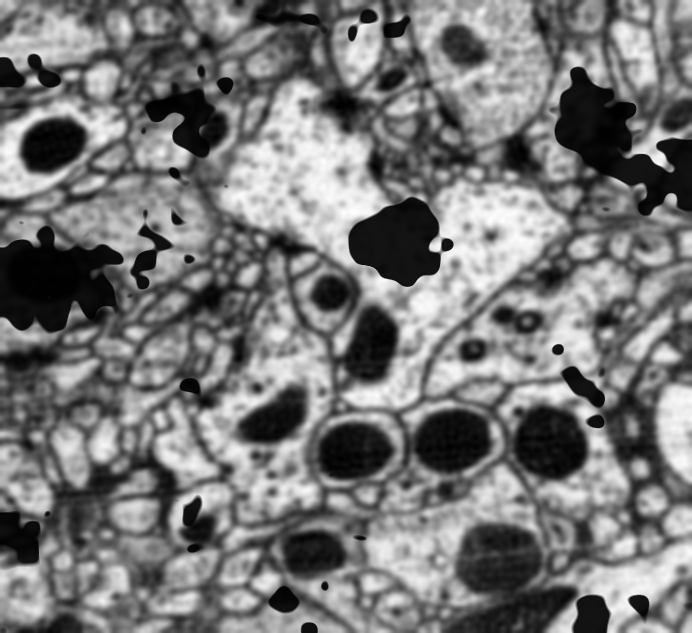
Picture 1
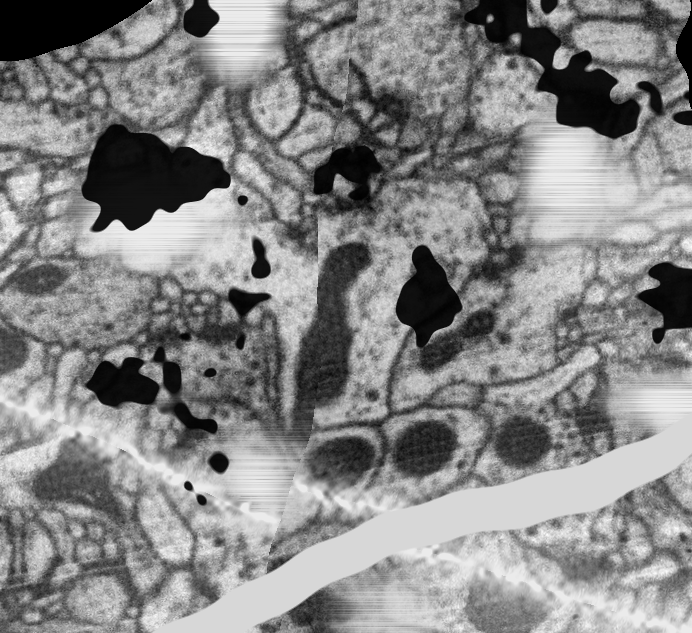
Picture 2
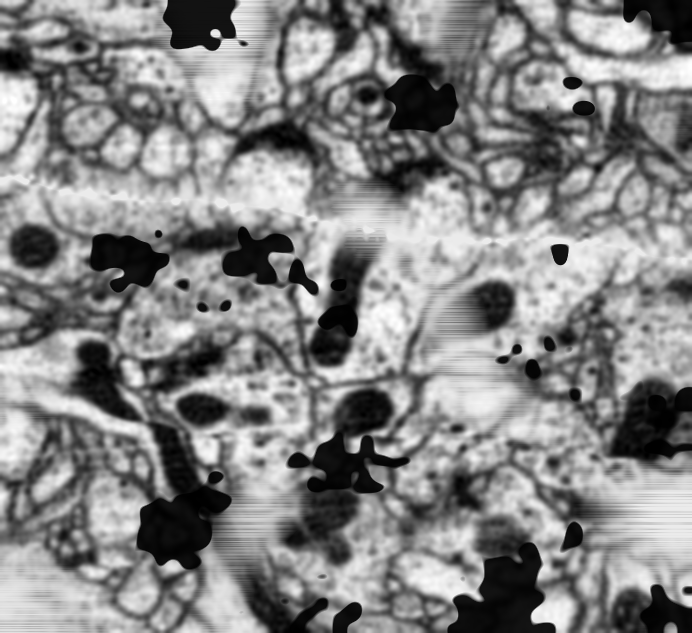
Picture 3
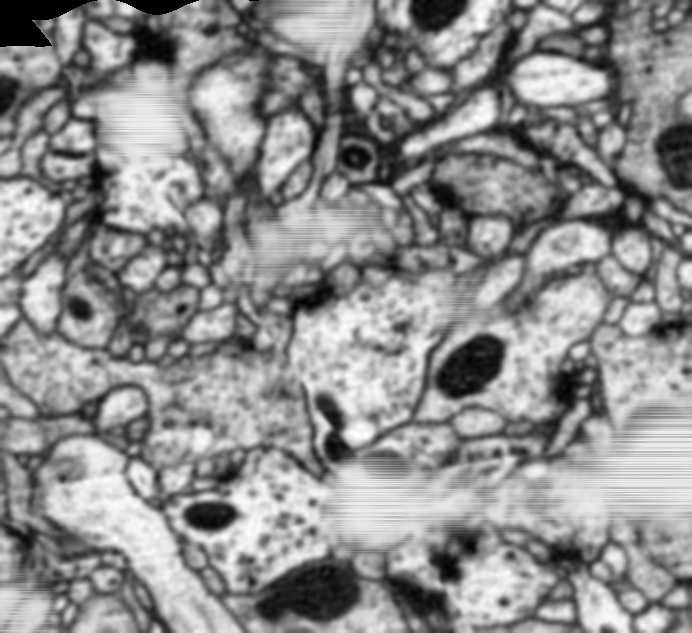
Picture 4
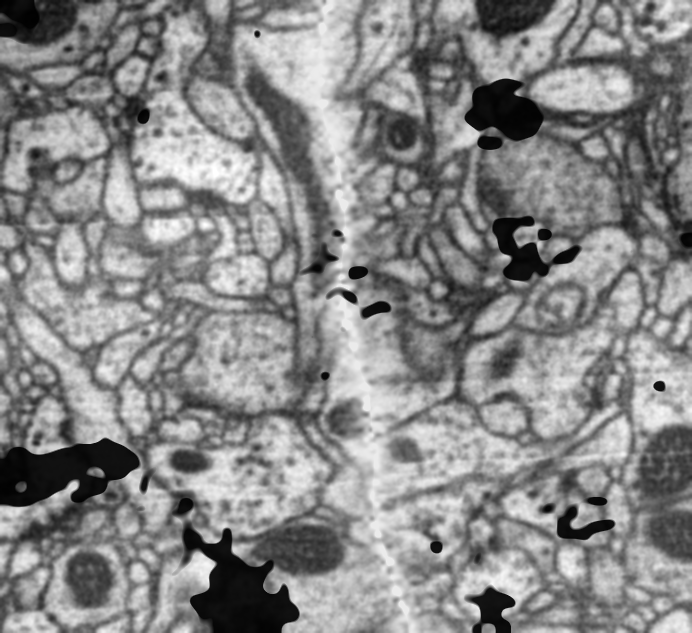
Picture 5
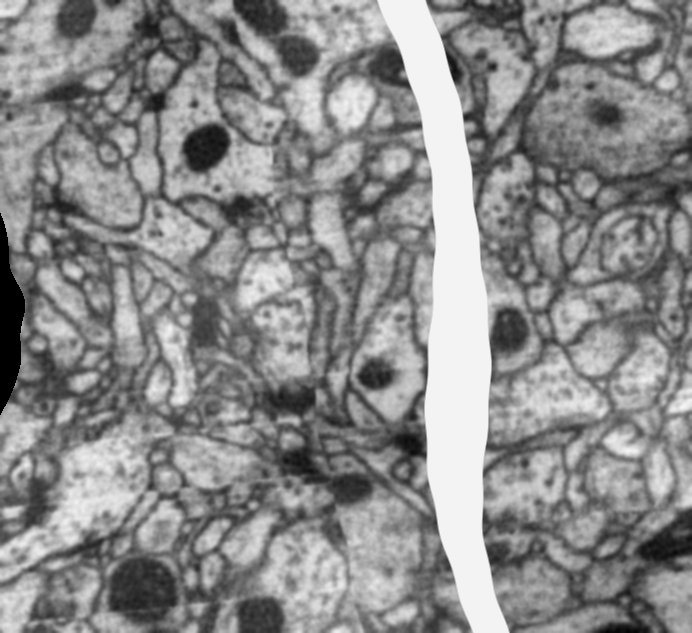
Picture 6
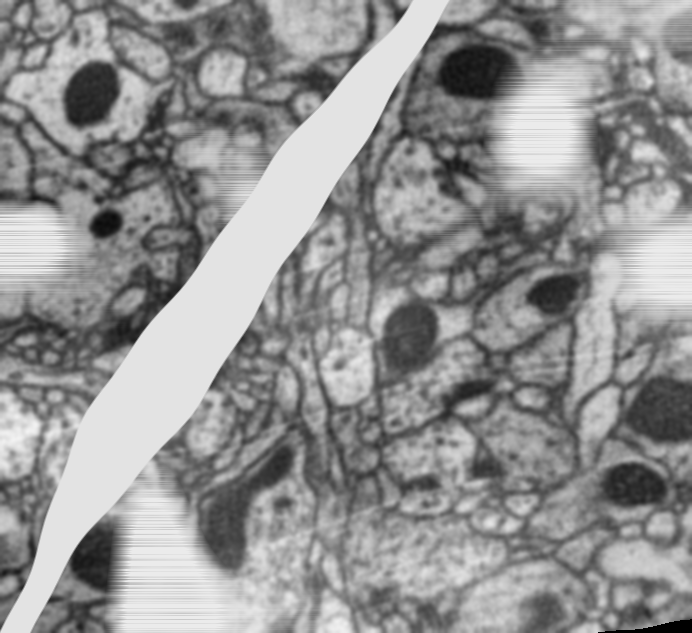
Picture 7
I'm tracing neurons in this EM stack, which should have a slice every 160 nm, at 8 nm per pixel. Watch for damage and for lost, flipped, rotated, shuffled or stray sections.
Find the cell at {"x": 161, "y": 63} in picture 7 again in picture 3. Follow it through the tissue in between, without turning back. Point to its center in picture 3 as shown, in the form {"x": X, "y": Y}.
{"x": 112, "y": 17}

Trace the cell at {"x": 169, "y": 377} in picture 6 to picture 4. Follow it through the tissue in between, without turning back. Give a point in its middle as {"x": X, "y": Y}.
{"x": 125, "y": 405}

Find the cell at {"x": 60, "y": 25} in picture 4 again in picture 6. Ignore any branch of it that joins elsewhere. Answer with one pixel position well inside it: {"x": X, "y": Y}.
{"x": 115, "y": 101}

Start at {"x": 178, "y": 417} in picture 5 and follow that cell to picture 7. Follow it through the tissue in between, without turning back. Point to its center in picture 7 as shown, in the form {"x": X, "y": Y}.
{"x": 212, "y": 415}

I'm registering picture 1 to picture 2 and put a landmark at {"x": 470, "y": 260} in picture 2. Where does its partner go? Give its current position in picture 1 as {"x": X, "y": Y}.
{"x": 522, "y": 262}

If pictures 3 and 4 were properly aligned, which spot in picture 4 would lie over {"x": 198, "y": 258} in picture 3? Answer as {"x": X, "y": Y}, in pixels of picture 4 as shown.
{"x": 205, "y": 365}

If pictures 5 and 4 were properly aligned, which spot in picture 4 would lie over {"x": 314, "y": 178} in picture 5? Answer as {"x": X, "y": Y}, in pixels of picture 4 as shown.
{"x": 255, "y": 191}

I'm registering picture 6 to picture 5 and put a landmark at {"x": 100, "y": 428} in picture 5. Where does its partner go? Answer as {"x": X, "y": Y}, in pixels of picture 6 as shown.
{"x": 159, "y": 426}

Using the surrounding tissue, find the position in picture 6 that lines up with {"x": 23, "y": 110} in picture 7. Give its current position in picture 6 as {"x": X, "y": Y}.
{"x": 139, "y": 163}

